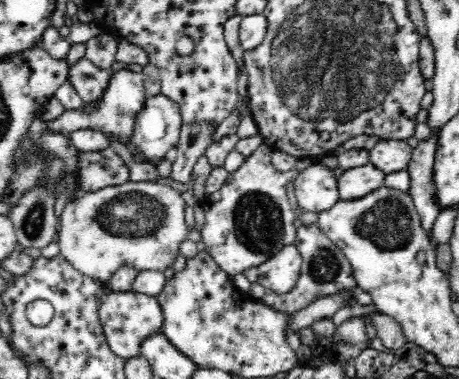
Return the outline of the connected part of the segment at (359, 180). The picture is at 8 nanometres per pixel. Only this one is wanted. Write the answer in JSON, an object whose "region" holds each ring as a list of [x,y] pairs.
{"region":[[[363,165],[344,171],[337,179],[339,199],[354,201],[382,187],[384,174],[373,165]]]}

